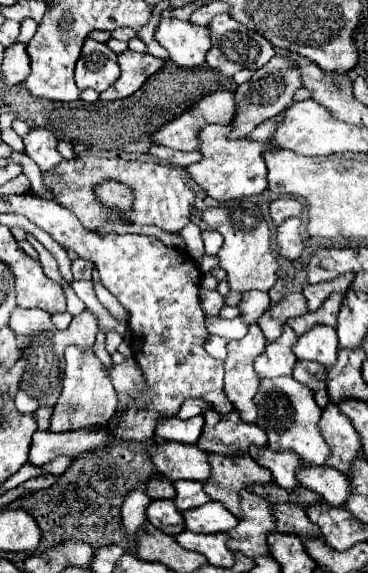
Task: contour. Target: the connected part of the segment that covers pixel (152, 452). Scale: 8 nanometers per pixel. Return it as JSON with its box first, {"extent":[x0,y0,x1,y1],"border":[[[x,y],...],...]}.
{"extent":[149,441,211,481],"border":[[[155,441],[149,447],[149,457],[153,459],[153,465],[171,481],[179,481],[179,479],[207,481],[211,471],[207,453],[201,451],[197,445]]]}

